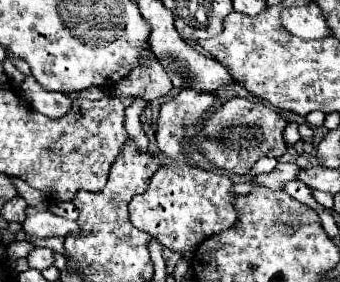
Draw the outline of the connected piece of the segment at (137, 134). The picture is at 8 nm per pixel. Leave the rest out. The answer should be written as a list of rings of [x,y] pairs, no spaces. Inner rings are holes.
[[[142,97],[134,99],[132,105],[126,107],[126,119],[124,119],[124,129],[128,133],[128,139],[136,145],[136,151],[146,151],[148,149],[148,139],[140,123],[140,113],[144,111],[146,101]]]

